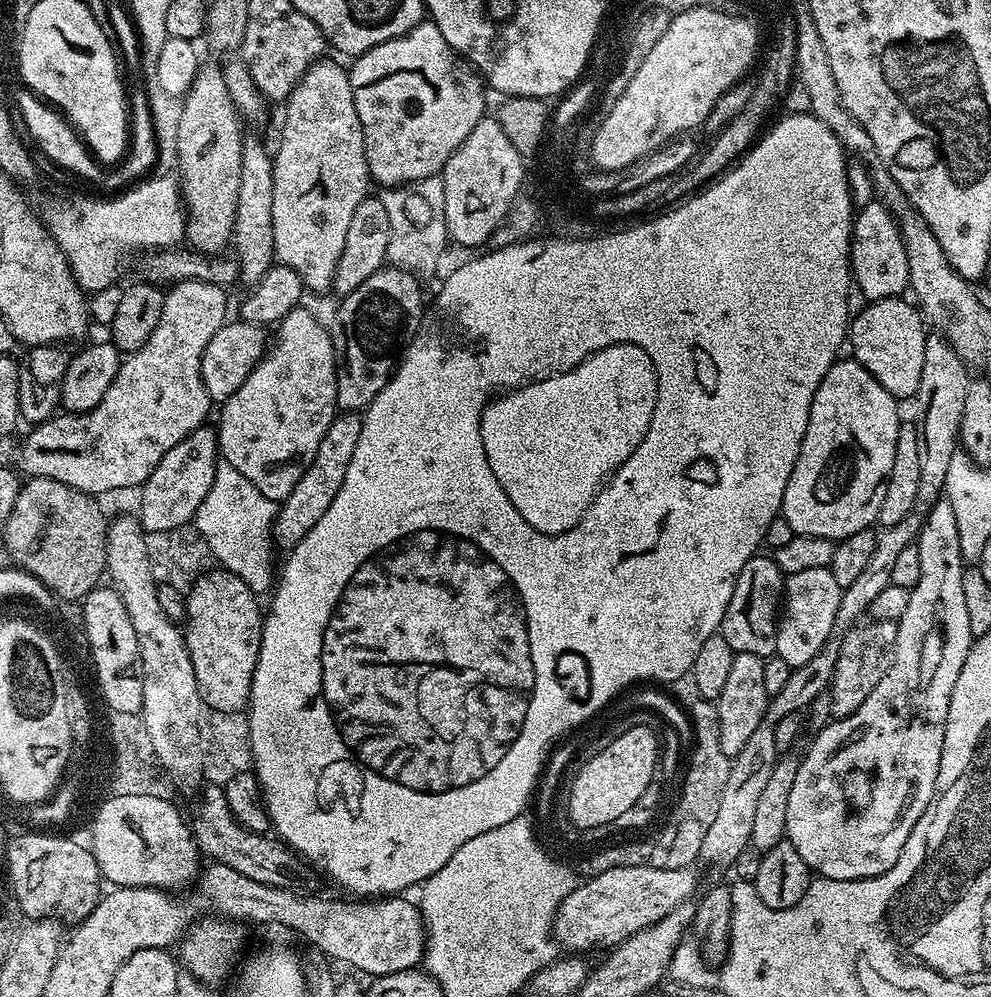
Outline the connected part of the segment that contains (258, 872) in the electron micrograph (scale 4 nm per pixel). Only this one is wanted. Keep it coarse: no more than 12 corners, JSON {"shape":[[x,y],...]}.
{"shape":[[209,783],[196,812],[201,853],[253,880],[288,880],[292,849],[234,819]]}

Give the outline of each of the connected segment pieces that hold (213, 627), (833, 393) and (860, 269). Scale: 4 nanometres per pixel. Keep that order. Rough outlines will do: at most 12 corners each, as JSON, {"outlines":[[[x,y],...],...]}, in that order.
{"outlines":[[[223,570],[186,593],[182,633],[211,711],[249,707],[257,593]],[[858,361],[826,370],[782,515],[839,542],[879,521],[902,427]],[[875,198],[855,213],[848,259],[871,302],[909,291],[906,246]]]}

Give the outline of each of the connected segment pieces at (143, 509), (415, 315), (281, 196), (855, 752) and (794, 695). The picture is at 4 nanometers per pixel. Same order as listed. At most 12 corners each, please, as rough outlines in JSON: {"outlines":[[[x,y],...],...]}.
{"outlines":[[[201,426],[139,487],[145,533],[191,525],[218,463]],[[379,268],[330,323],[336,407],[367,410],[426,315],[421,281]],[[345,65],[283,105],[275,259],[333,287],[370,192]],[[950,502],[870,698],[815,733],[786,839],[890,870],[938,782],[974,639]],[[832,636],[792,669],[731,761],[701,856],[726,864],[752,839],[755,811],[780,757],[775,726],[831,685]]]}

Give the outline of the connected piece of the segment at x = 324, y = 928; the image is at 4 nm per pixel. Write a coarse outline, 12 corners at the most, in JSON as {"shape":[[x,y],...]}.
{"shape":[[331,901],[300,930],[327,959],[372,978],[415,968],[415,901]]}

